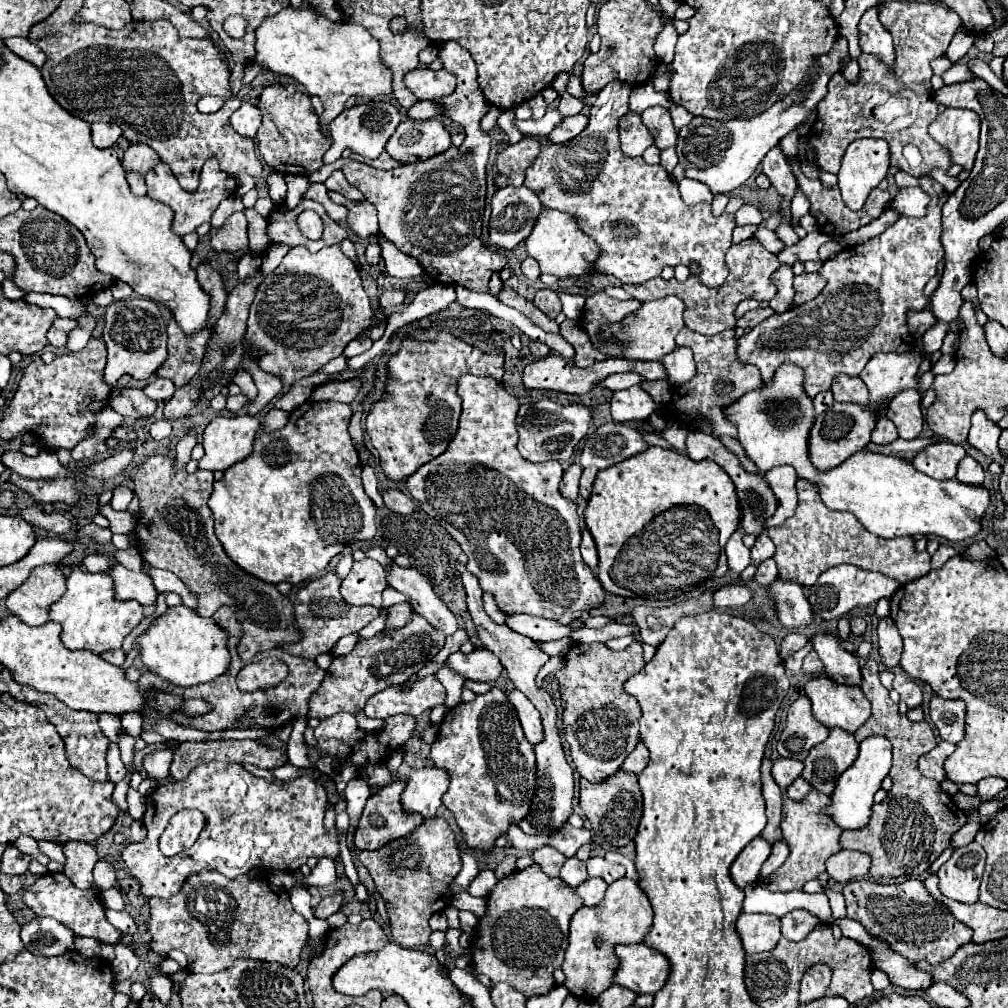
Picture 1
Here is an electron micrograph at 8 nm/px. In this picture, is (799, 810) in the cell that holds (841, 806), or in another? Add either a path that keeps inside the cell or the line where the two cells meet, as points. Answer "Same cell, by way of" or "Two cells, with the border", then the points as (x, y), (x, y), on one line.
Two cells, with the border (830, 796), (830, 805), (823, 808), (820, 813), (831, 817), (832, 821), (843, 830)

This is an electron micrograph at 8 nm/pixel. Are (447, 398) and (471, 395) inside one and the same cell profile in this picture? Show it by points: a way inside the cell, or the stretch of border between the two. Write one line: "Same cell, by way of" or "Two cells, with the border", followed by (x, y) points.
Two cells, with the border (444, 453), (456, 436), (459, 427), (462, 400), (457, 392), (458, 379), (462, 375), (469, 373), (477, 376), (493, 377), (493, 380), (503, 380)

